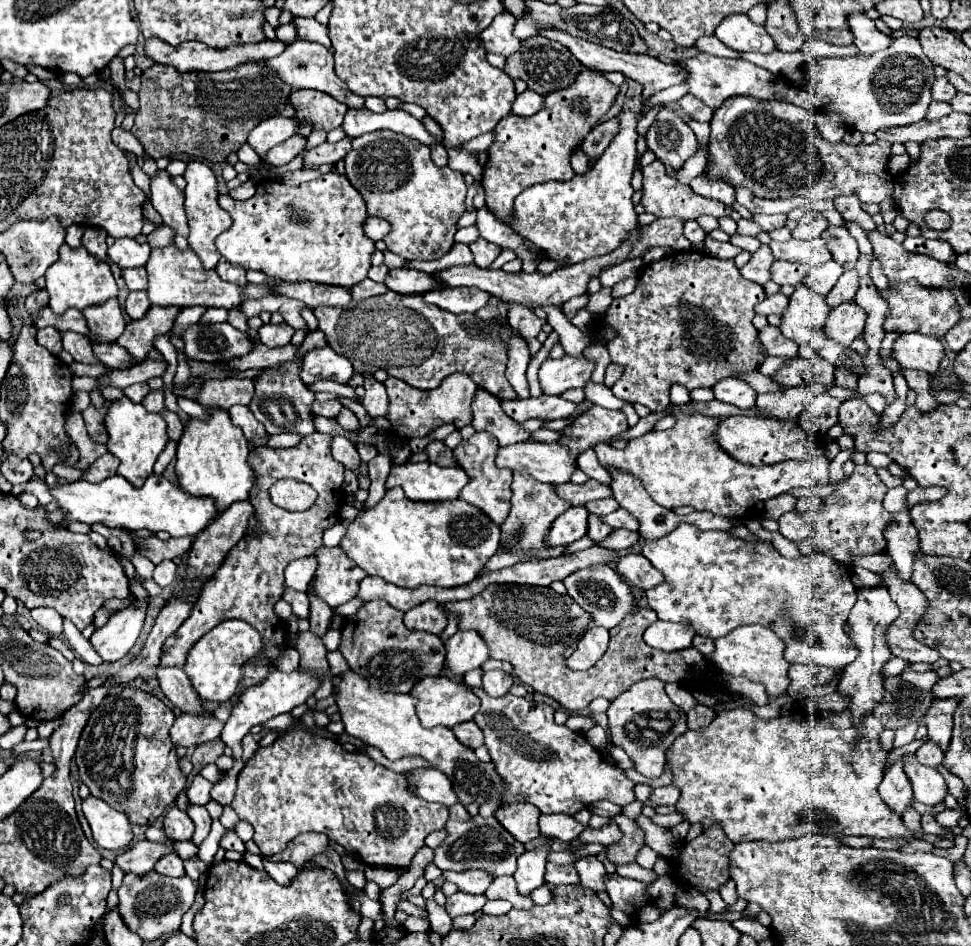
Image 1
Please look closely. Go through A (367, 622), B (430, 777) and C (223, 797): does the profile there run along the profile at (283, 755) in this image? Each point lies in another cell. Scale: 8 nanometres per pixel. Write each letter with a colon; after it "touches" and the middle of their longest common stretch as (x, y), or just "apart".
A: apart
B: touches (420, 796)
C: touches (236, 783)

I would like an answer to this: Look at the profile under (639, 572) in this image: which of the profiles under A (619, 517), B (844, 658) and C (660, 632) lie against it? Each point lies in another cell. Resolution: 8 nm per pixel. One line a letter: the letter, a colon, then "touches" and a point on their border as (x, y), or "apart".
A: apart
B: touches (656, 569)
C: apart

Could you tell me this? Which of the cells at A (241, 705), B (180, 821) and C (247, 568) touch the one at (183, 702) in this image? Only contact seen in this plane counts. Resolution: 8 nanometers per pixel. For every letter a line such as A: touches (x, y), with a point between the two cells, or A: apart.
A: apart
B: apart
C: touches (171, 666)

